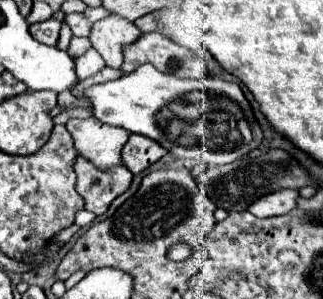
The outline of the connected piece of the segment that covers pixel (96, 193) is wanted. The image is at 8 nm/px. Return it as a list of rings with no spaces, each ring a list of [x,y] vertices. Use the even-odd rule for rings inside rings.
[[[81,154],[75,162],[75,174],[77,192],[85,200],[85,210],[97,216],[107,212],[109,204],[129,188],[133,178],[133,174],[125,166],[99,170],[97,166],[91,166],[91,162],[87,162],[87,158],[83,158]]]

